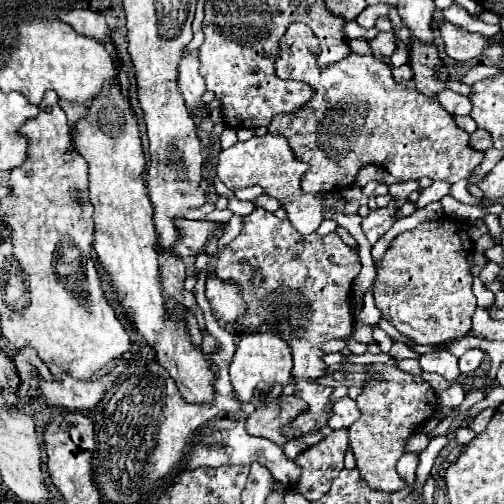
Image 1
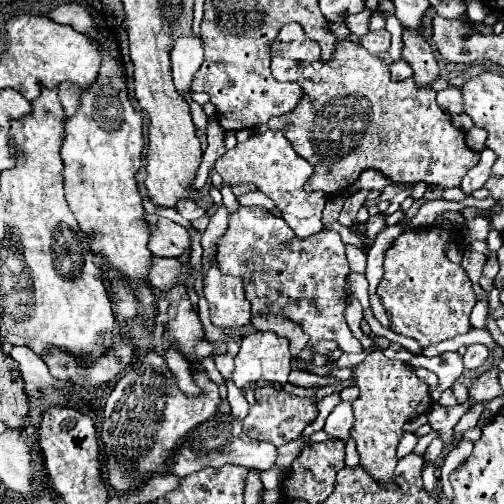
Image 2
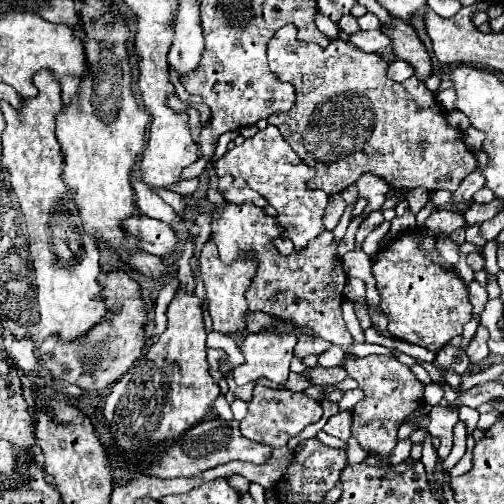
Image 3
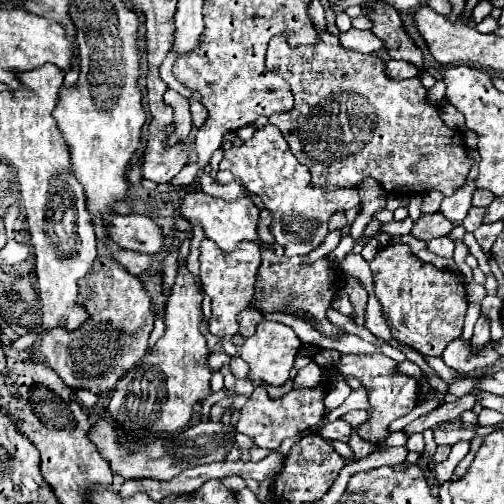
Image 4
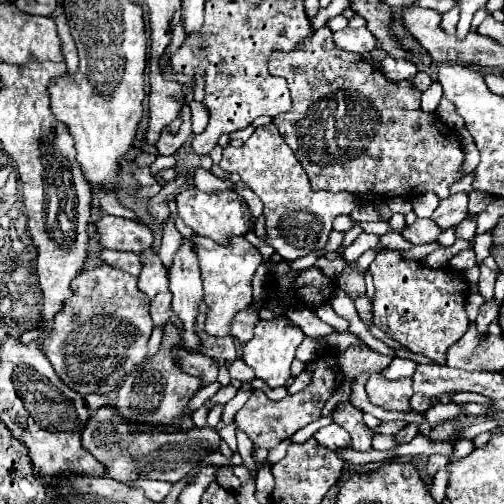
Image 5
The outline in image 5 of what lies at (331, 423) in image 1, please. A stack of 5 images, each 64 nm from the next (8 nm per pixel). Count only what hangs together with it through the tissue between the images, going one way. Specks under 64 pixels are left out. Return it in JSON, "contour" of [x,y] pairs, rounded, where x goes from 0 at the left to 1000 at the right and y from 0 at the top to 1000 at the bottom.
{"contour":[[[655,841],[655,845],[643,845],[635,849],[627,861],[623,861],[627,877],[655,889],[655,893],[675,893],[675,889],[690,889],[694,885],[694,861],[671,845],[671,841]]]}

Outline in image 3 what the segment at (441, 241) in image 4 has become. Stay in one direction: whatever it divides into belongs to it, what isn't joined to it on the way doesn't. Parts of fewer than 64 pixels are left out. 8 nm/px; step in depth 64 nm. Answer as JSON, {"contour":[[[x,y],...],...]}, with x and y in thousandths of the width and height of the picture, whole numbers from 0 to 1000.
{"contour":[[[875,466],[867,470],[865,494],[869,502],[899,528],[913,514],[911,486],[893,468]]]}

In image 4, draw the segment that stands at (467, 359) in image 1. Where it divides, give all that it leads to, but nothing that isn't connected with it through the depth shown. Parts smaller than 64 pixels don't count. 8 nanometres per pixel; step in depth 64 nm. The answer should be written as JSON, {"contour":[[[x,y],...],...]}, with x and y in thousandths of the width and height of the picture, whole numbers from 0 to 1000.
{"contour":[[[952,627],[940,651],[940,667],[937,667],[937,687],[940,690],[956,690],[956,683],[964,683],[972,675],[972,647],[968,647],[968,631]]]}

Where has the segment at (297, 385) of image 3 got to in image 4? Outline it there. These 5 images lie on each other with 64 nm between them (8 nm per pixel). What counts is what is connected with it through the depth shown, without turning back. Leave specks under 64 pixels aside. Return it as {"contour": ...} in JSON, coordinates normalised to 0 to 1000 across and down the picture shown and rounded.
{"contour":[[[571,752],[565,762],[554,768],[526,764],[526,770],[538,790],[556,790],[567,780],[583,774],[581,770],[583,756],[577,752]]]}

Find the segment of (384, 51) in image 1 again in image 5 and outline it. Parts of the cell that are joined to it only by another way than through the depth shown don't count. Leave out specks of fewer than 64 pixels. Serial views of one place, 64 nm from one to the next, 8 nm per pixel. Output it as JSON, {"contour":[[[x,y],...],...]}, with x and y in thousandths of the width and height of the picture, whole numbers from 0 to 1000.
{"contour":[[[687,52],[675,63],[663,63],[663,83],[679,99],[710,107],[730,107],[746,91],[746,75],[730,56],[694,56],[694,52]]]}

